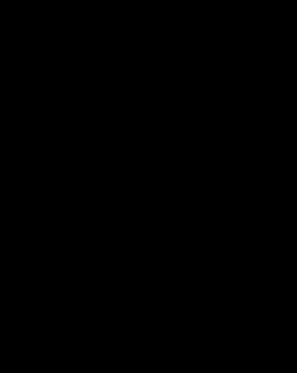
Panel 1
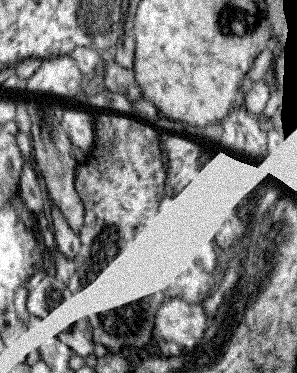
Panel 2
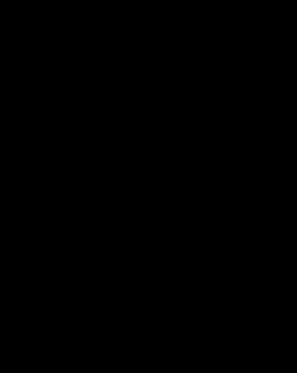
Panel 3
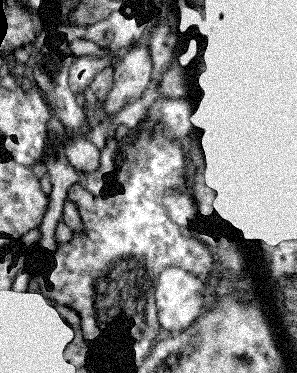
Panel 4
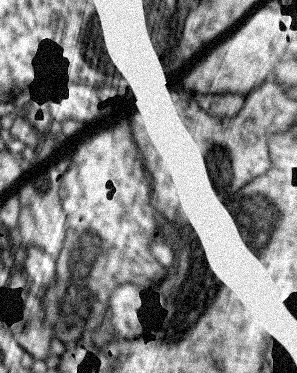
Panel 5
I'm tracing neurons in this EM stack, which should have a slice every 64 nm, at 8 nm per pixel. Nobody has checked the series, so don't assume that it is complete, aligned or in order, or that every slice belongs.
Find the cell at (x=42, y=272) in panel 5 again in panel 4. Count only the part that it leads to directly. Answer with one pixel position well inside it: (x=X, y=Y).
(x=72, y=217)

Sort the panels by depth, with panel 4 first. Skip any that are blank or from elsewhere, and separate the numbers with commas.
4, 2, 5

